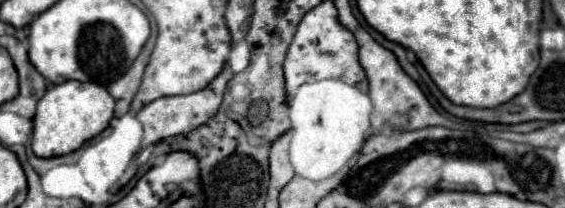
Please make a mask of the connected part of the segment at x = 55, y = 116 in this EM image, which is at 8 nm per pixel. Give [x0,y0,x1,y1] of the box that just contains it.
[31,80,115,158]

